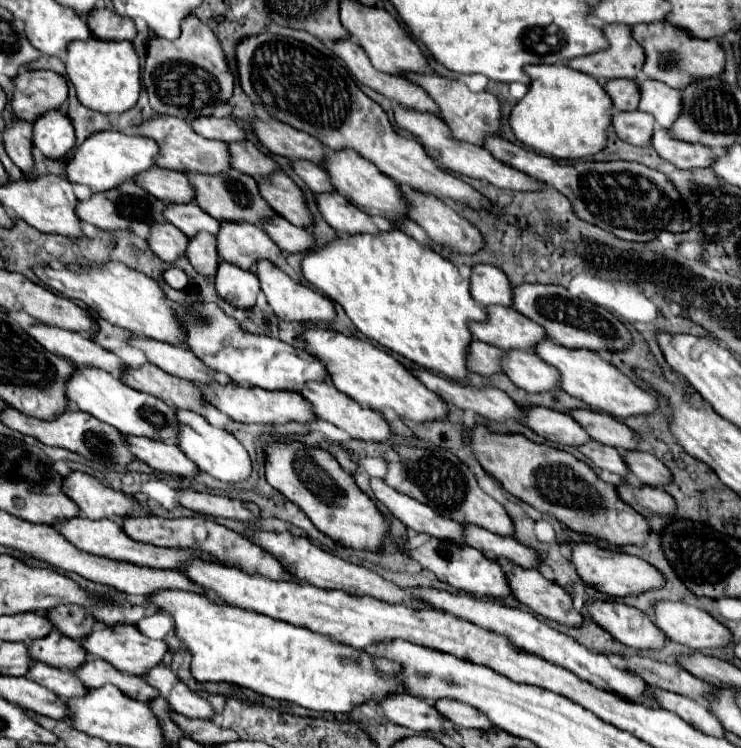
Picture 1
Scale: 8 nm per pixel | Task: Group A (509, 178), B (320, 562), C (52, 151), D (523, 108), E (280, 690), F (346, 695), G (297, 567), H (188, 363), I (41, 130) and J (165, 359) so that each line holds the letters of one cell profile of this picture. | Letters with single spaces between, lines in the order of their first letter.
A
B G
C I
D
E F
H J

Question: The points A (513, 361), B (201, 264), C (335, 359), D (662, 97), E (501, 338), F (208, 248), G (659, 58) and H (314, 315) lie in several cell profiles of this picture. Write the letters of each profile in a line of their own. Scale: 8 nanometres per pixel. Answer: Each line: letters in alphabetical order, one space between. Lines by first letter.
A
B F
C
D
E
G
H

